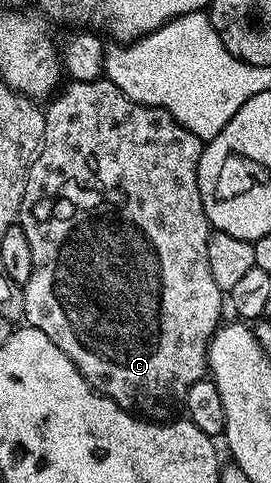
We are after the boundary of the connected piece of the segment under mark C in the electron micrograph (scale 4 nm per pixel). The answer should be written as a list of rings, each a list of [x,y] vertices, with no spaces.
[[[76,80],[67,85],[49,101],[45,109],[42,147],[30,164],[24,198],[18,211],[17,223],[28,238],[28,246],[32,246],[32,274],[22,289],[26,311],[24,320],[29,327],[44,330],[44,334],[48,334],[48,338],[52,338],[52,342],[56,342],[56,346],[60,346],[60,350],[72,358],[76,370],[84,374],[87,382],[101,396],[106,396],[139,418],[162,422],[175,415],[174,407],[177,404],[179,407],[185,401],[190,387],[207,375],[206,351],[223,319],[224,293],[216,286],[212,269],[208,267],[208,238],[212,229],[210,219],[204,214],[204,202],[200,198],[198,185],[198,163],[204,144],[196,138],[196,134],[176,123],[164,109],[132,102],[110,80]]]

